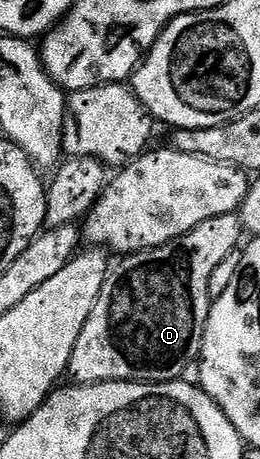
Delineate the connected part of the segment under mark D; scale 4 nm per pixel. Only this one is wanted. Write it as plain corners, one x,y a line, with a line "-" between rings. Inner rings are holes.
238,213
228,215
216,215
200,227
192,227
183,237
178,237
174,241
168,242
155,249
144,249
121,258
118,266
111,268
106,274
106,282
96,299
96,307
88,315
88,323
84,323
84,331
80,331
80,339
76,339
76,347
72,351
72,359
68,370
69,376
74,376
73,380
79,385
99,385
105,381
145,381
147,383
157,383
160,381
177,381
183,376
186,368
193,366
202,356
202,340
204,339
204,327
208,323
212,298
208,291
208,279
212,279
212,271
216,271
219,263
224,263
230,253
239,248
238,240
244,237
242,219

